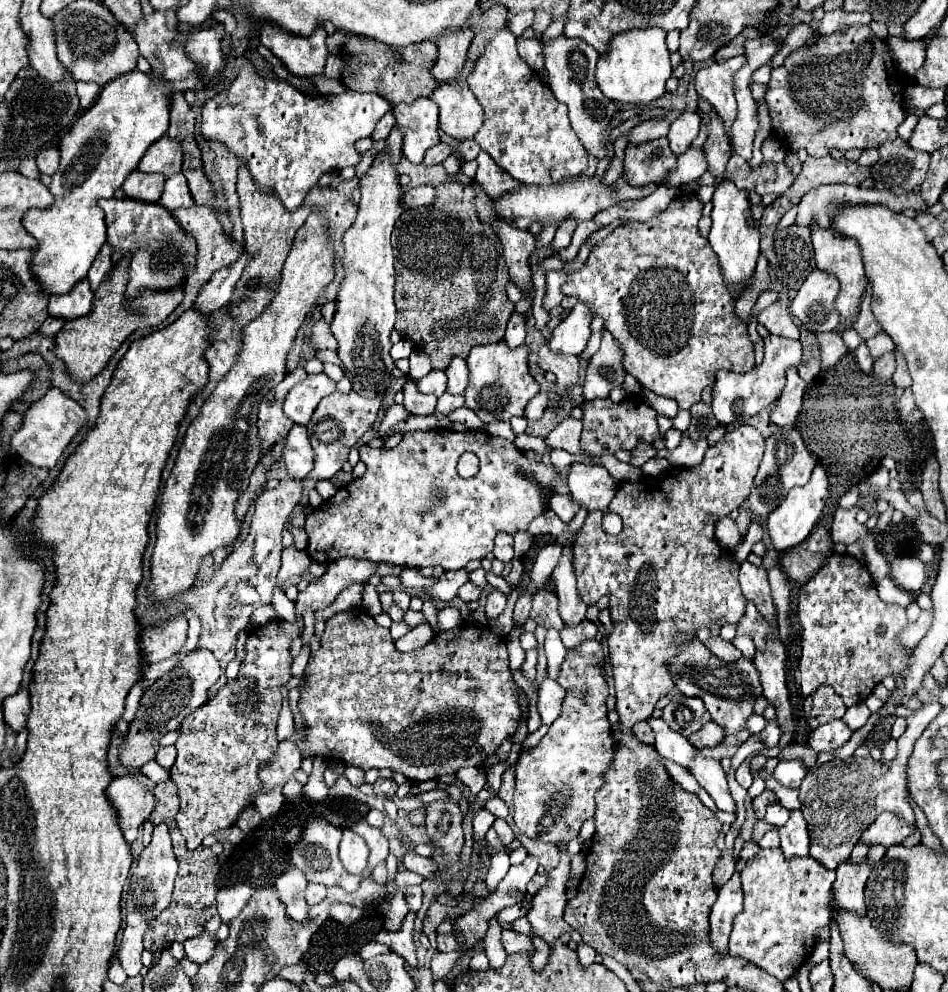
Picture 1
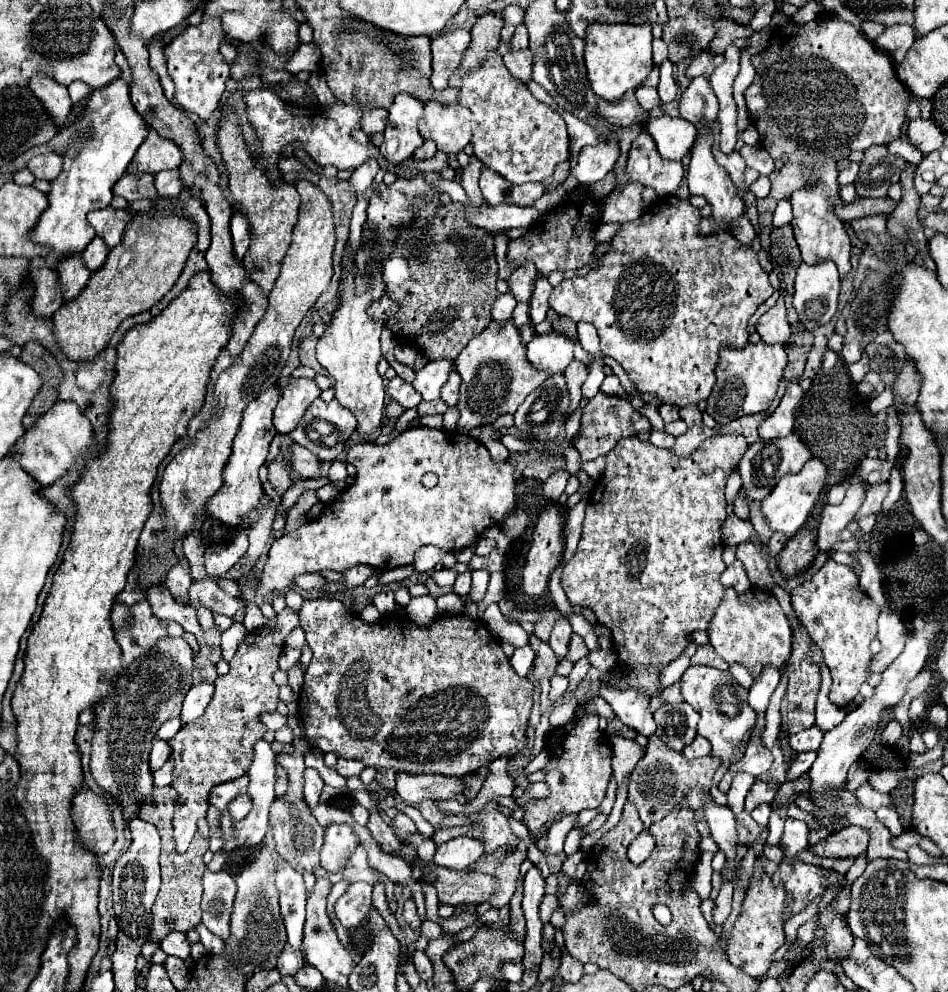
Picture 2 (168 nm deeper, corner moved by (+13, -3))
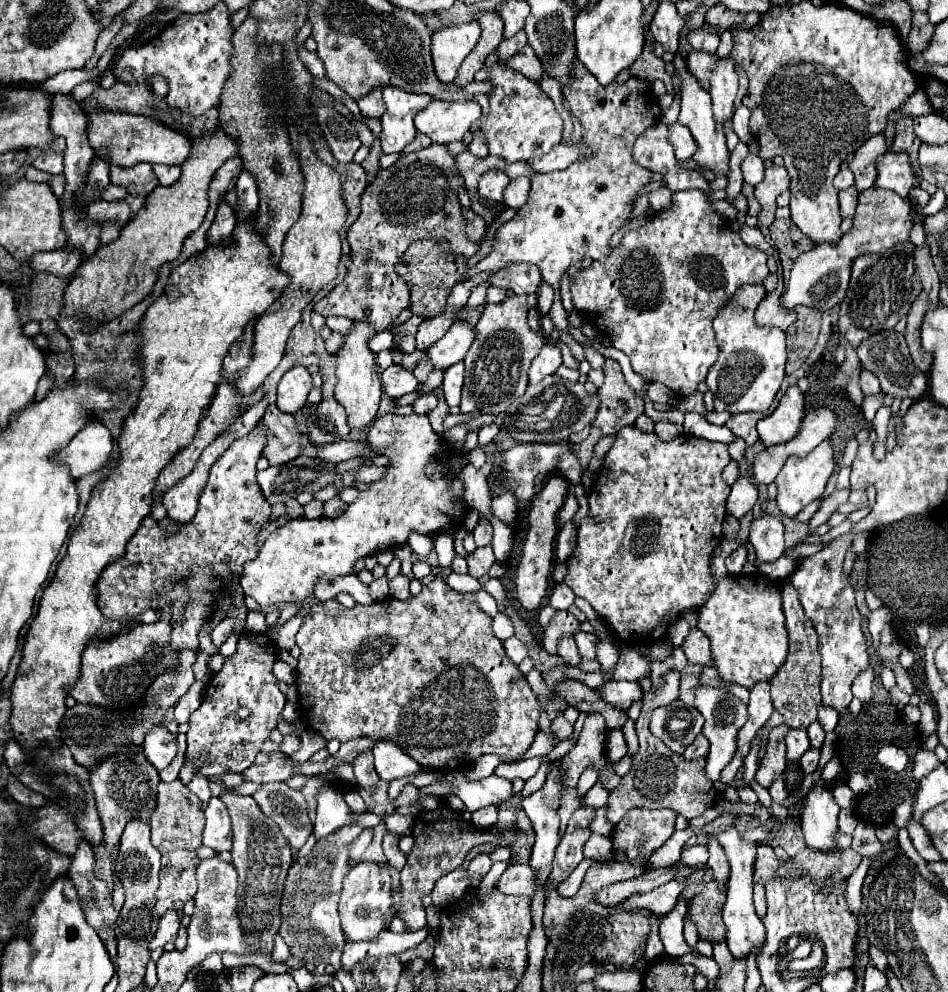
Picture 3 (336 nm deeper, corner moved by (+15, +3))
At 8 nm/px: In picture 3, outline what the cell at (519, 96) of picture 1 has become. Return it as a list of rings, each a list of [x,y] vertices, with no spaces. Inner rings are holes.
[[[494,63],[488,71],[488,83],[492,83],[490,113],[480,119],[480,129],[486,137],[490,155],[504,159],[506,163],[534,161],[546,155],[554,145],[562,141],[562,117],[556,111],[552,99],[540,89],[538,81],[526,79],[522,73]]]

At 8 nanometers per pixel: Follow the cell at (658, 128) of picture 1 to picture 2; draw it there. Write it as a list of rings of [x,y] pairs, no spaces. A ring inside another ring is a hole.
[[[600,141],[598,145],[584,147],[578,155],[578,163],[570,169],[568,175],[576,177],[582,185],[594,185],[614,169],[614,161],[618,159],[618,155],[618,143]]]

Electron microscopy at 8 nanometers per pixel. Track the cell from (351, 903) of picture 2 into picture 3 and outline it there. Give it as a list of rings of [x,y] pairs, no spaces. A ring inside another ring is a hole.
[[[358,863],[350,869],[350,873],[344,877],[344,887],[340,895],[342,931],[348,941],[370,941],[378,937],[378,933],[386,927],[390,919],[390,889],[390,873],[386,865],[380,867],[376,863]]]

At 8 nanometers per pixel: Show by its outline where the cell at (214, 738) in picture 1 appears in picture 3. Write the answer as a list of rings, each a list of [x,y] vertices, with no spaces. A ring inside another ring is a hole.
[[[246,631],[240,635],[236,653],[224,661],[224,667],[218,673],[212,675],[212,679],[208,681],[208,689],[206,689],[206,697],[202,705],[190,715],[190,729],[186,733],[188,751],[186,751],[184,765],[180,769],[180,781],[184,785],[188,785],[192,777],[198,773],[198,769],[204,765],[218,763],[218,765],[228,767],[232,773],[244,773],[254,763],[256,755],[260,753],[262,741],[268,739],[270,729],[276,727],[278,715],[282,713],[286,705],[286,699],[282,691],[278,689],[276,677],[272,673],[274,663],[276,663],[276,643],[272,637],[268,637],[268,633]]]

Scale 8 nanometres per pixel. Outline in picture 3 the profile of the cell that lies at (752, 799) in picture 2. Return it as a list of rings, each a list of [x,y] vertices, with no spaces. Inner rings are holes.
[[[780,725],[770,731],[770,741],[766,745],[766,755],[760,761],[760,767],[756,771],[756,783],[768,789],[784,771],[786,767],[786,745],[784,745],[784,735],[788,727]]]

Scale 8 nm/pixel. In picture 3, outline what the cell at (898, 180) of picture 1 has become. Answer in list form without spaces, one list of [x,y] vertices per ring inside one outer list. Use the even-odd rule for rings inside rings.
[[[872,135],[854,155],[852,163],[848,165],[856,177],[856,189],[864,191],[876,185],[876,169],[878,169],[878,159],[888,151],[884,143],[884,135]]]

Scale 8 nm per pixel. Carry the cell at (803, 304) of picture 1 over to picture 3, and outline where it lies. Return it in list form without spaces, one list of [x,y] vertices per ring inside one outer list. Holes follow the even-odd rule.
[[[878,187],[862,191],[858,197],[858,209],[854,213],[854,227],[842,235],[840,243],[822,243],[820,247],[814,247],[796,259],[788,281],[788,289],[784,293],[786,309],[794,309],[796,305],[806,305],[818,311],[832,309],[846,295],[852,261],[864,253],[880,253],[898,243],[910,241],[910,229],[910,203],[906,199],[888,189]]]

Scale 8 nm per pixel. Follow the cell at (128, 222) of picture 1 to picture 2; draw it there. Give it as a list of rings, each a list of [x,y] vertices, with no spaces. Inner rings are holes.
[[[98,209],[88,213],[88,223],[96,229],[96,235],[106,241],[106,245],[112,249],[120,243],[120,237],[130,221],[128,209]]]

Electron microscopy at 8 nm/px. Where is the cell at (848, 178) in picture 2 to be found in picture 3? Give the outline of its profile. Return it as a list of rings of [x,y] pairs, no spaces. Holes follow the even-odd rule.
[[[842,167],[842,169],[838,171],[838,175],[834,177],[834,185],[836,185],[838,191],[854,185],[854,175],[852,175],[852,171],[850,171],[848,167]]]

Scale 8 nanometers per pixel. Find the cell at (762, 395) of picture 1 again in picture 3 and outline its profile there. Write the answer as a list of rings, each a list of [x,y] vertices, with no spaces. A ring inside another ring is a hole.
[[[744,285],[714,319],[720,357],[710,367],[706,379],[706,385],[714,395],[714,411],[764,413],[780,389],[786,365],[786,337],[778,327],[756,327],[754,309],[764,297],[766,291],[762,285]]]

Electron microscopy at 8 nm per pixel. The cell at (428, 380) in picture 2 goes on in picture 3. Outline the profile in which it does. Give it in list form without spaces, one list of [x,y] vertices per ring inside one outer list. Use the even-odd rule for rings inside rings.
[[[460,321],[460,323],[454,323],[448,333],[438,341],[434,343],[430,349],[428,349],[428,357],[432,361],[432,369],[440,369],[440,371],[446,371],[448,367],[452,367],[454,363],[462,361],[464,355],[468,353],[470,345],[474,341],[474,327],[470,327],[468,323]]]

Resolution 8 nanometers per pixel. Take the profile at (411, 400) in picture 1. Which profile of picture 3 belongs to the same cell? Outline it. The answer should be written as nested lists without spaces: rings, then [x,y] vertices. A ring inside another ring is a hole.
[[[390,365],[388,369],[384,369],[384,373],[382,373],[380,379],[382,379],[384,391],[386,391],[392,399],[402,397],[402,395],[406,395],[406,393],[418,391],[418,381],[416,381],[416,377],[414,377],[410,371],[406,371],[404,367],[400,367],[400,365]]]

